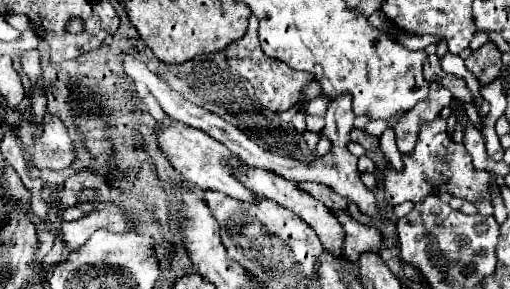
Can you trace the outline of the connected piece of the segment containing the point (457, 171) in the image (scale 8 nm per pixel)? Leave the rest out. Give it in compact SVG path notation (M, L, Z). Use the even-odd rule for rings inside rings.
M438 118L436 122L432 122L428 126L420 126L420 136L418 136L414 152L410 156L402 156L402 160L404 160L404 170L396 172L388 166L386 178L384 178L386 200L394 206L402 204L406 200L420 202L428 194L444 194L444 192L450 192L452 196L460 196L468 202L476 202L480 198L490 198L488 172L484 172L484 170L476 172L472 168L472 158L466 152L464 144L454 144L448 138L446 120L442 120L442 118Z

